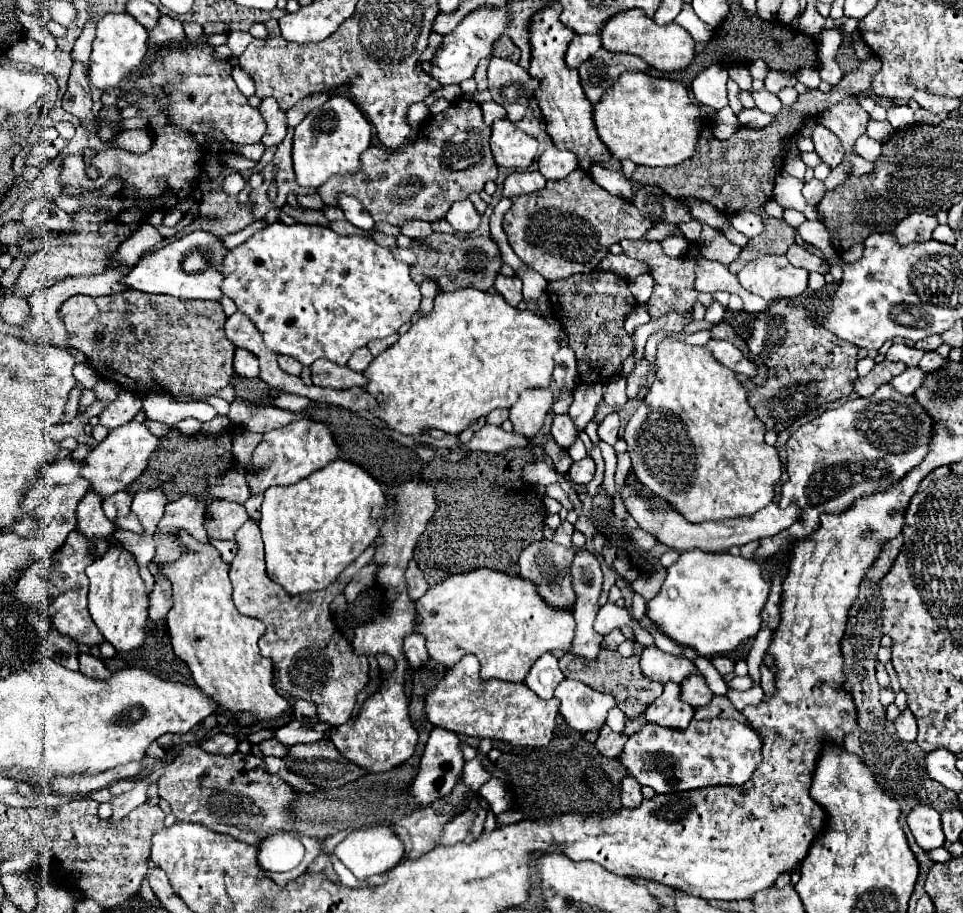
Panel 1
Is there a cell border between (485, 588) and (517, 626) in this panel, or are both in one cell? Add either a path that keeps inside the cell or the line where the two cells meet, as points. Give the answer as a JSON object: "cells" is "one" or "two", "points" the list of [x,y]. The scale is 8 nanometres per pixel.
{"cells":"one","points":[[518,624]]}

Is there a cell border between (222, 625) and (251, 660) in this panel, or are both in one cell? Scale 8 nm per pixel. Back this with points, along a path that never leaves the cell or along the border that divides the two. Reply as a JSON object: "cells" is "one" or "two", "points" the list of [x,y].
{"cells":"one","points":[[232,644]]}

